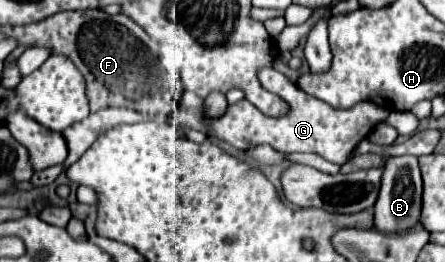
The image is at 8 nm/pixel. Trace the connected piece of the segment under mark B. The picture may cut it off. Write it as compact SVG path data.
M403 155L391 157L385 163L385 173L381 179L381 191L375 203L375 227L383 233L401 233L413 229L421 223L421 203L423 201L423 181L417 165L417 157Z

